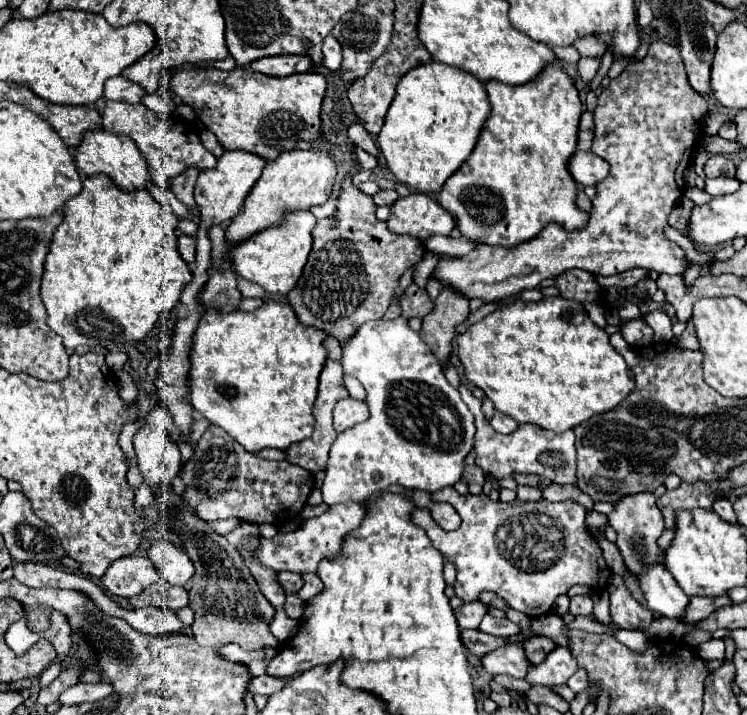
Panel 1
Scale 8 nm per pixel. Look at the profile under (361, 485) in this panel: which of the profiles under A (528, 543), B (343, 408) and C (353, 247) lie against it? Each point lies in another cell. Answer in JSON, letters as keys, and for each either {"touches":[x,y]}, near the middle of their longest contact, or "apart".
{"A":{"touches":[442,488]},"B":{"touches":[360,422]},"C":{"touches":[359,326]}}

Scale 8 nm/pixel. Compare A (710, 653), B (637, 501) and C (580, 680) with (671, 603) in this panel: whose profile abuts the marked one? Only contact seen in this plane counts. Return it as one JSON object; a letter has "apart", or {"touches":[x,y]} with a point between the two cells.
{"A":"apart","B":{"touches":[648,568]},"C":"apart"}

